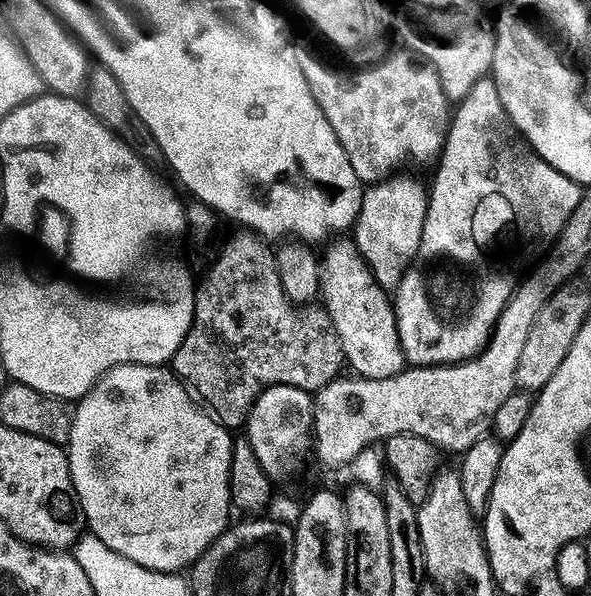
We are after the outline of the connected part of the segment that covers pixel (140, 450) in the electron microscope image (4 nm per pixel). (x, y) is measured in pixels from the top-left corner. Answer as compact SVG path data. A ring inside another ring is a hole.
M117 365L109 369L73 406L70 419L68 442L70 474L78 496L81 516L84 518L85 524L86 521L90 524L89 532L93 536L99 537L112 551L132 559L132 563L140 563L144 567L155 569L161 573L178 573L182 571L182 568L185 570L187 567L193 566L194 562L214 544L215 539L221 537L231 520L231 518L229 519L230 513L232 514L229 475L232 447L236 441L235 438L230 437L233 437L231 430L227 429L217 417L211 415L205 408L199 407L186 386L174 376L169 368L161 365Z

